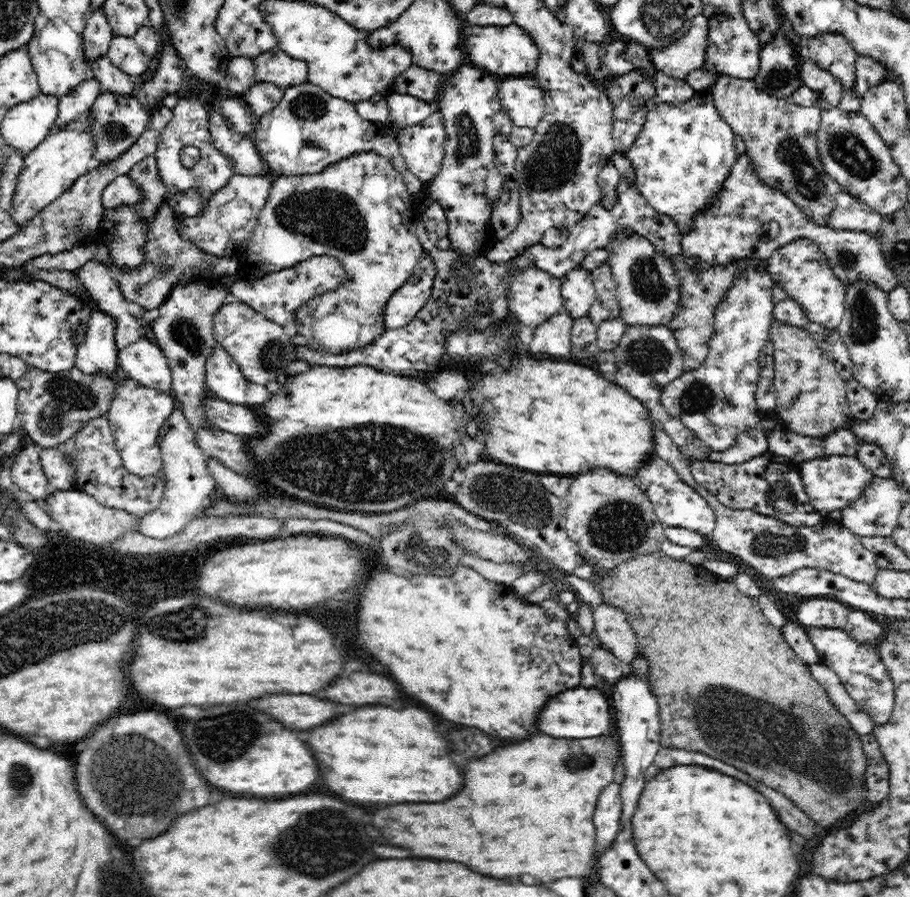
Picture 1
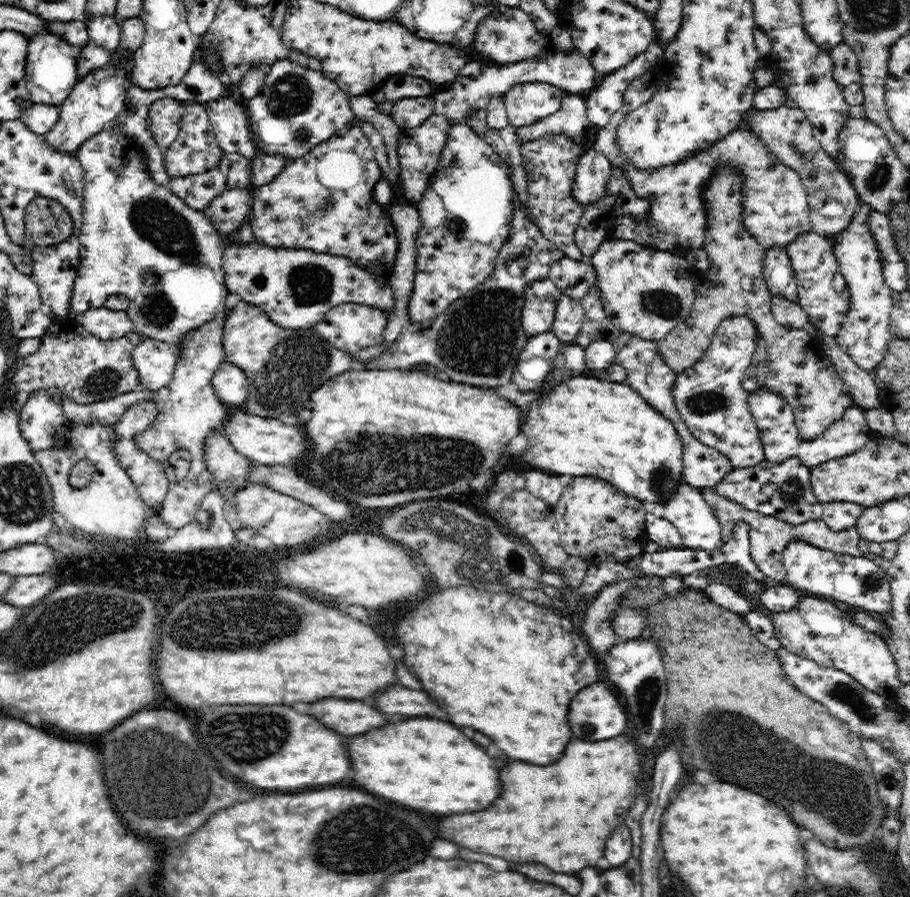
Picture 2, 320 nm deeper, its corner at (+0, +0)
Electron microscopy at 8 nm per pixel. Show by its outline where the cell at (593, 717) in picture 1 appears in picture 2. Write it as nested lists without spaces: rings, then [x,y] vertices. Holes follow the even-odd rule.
[[[602,682],[590,684],[572,698],[568,718],[574,736],[588,742],[620,736],[628,724],[623,704]]]

